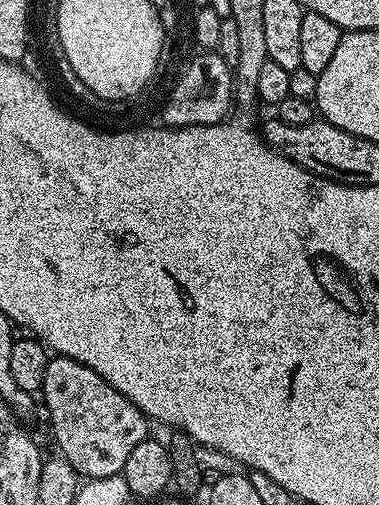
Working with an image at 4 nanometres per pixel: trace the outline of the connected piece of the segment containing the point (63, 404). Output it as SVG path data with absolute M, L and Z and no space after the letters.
M55 356L45 368L45 380L41 391L47 405L47 418L55 433L58 453L78 472L80 479L108 478L122 474L125 460L133 453L137 444L149 436L149 419L113 384L109 384L93 368L85 368L72 358Z

